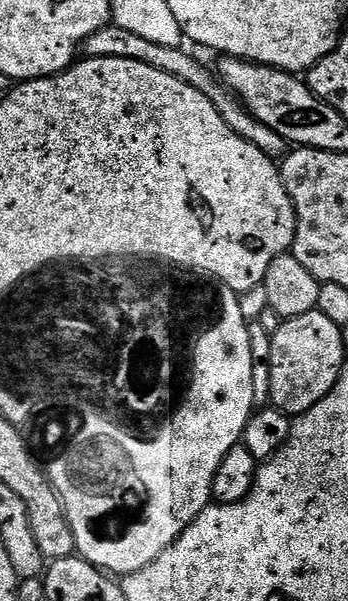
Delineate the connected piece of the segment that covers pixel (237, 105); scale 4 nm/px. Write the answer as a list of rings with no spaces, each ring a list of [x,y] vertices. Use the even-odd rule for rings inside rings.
[[[114,22],[105,25],[104,28],[97,30],[93,34],[89,34],[89,38],[83,43],[81,49],[82,55],[87,58],[129,58],[137,62],[145,62],[145,66],[153,66],[157,70],[165,70],[165,74],[173,74],[177,78],[181,78],[189,86],[201,90],[201,94],[205,94],[211,99],[213,106],[217,106],[221,118],[225,118],[227,125],[238,136],[245,138],[253,146],[260,148],[269,157],[282,157],[288,151],[289,145],[287,141],[281,138],[281,134],[269,130],[269,126],[265,126],[261,121],[256,120],[243,107],[242,103],[216,79],[212,69],[210,72],[209,69],[202,68],[189,53],[183,51],[182,47],[157,46],[157,42],[148,42],[147,39],[132,34],[129,30],[121,30]]]

